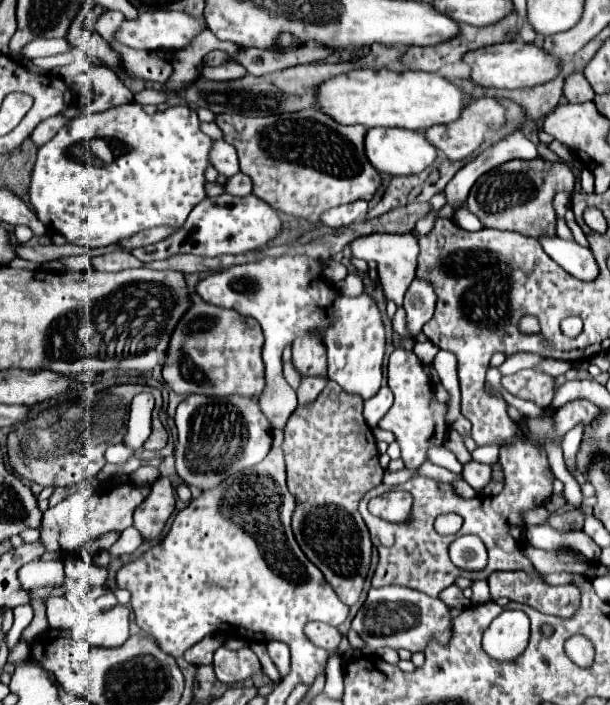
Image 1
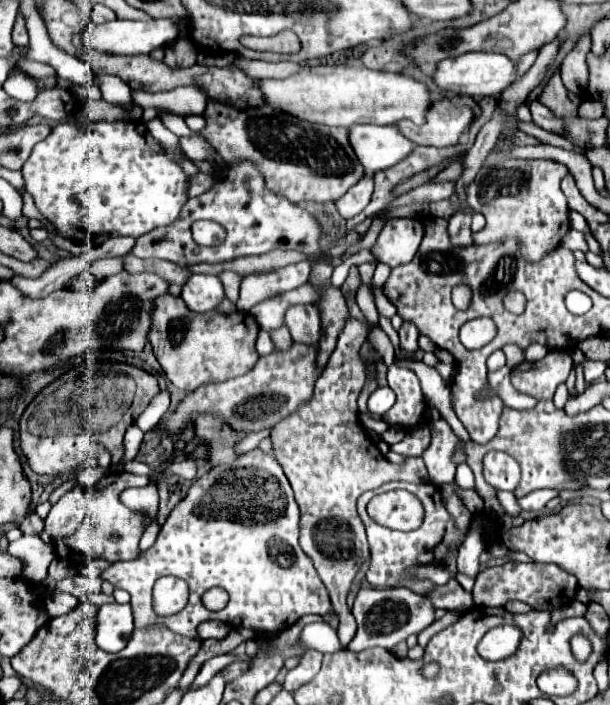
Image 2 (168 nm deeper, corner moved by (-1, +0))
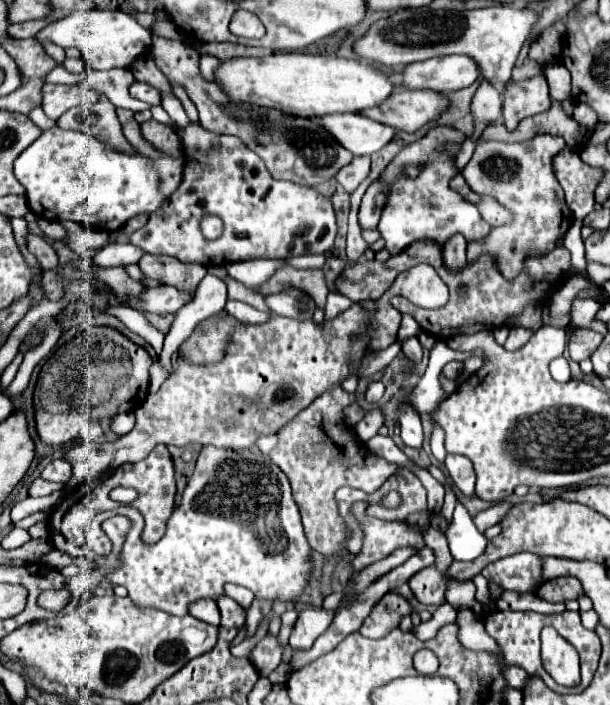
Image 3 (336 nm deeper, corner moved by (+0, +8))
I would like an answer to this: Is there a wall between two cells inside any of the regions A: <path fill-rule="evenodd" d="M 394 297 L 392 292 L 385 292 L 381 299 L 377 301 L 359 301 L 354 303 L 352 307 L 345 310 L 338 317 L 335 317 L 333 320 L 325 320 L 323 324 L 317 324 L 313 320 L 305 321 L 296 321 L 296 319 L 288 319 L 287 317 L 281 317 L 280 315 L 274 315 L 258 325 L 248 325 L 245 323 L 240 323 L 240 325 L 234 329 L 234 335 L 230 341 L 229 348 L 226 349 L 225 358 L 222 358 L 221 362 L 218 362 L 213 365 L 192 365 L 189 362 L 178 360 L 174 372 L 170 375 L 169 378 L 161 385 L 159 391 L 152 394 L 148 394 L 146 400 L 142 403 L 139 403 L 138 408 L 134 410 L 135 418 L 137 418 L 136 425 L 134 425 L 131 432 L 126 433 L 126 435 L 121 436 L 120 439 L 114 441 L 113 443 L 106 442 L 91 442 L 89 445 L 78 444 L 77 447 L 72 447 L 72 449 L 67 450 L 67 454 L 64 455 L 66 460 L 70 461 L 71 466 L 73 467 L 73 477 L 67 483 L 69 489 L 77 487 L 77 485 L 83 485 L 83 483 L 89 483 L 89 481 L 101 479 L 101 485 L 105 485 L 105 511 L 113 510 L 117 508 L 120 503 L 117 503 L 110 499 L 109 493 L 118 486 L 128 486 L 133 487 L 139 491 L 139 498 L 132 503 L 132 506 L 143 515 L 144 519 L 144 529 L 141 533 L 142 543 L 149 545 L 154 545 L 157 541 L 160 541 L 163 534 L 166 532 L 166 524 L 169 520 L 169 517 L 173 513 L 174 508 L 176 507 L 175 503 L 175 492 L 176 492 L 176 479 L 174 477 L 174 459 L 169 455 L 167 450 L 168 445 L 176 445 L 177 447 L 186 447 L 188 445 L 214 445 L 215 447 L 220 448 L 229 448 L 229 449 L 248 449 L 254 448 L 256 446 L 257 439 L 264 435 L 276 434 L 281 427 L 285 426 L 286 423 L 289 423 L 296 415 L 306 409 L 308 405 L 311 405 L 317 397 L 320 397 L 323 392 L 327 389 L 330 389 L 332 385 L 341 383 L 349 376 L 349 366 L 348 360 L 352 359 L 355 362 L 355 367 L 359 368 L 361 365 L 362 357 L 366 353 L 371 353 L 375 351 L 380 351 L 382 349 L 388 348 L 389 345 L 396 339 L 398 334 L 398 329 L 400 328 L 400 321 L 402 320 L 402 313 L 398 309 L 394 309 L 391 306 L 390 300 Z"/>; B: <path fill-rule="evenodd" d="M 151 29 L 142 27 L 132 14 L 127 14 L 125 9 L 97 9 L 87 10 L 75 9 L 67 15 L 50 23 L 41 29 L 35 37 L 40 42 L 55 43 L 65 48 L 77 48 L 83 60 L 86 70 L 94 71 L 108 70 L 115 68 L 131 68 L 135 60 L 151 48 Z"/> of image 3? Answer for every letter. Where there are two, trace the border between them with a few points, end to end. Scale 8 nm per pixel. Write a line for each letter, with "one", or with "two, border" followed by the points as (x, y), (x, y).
A: two, border (166, 445), (157, 444), (140, 460), (119, 464), (99, 477)
B: one

